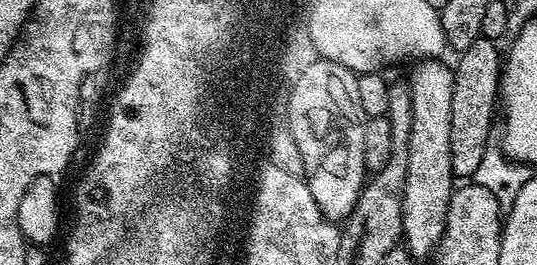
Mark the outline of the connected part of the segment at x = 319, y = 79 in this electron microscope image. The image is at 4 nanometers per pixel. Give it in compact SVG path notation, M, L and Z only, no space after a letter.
M312 60L316 61L310 62L297 75L296 82L288 93L286 124L294 135L294 143L302 155L302 176L308 182L310 195L314 195L314 203L318 203L318 207L330 221L339 222L347 218L356 206L358 195L366 184L366 170L362 159L362 135L366 118L362 111L362 103L358 103L357 74L333 61Z

